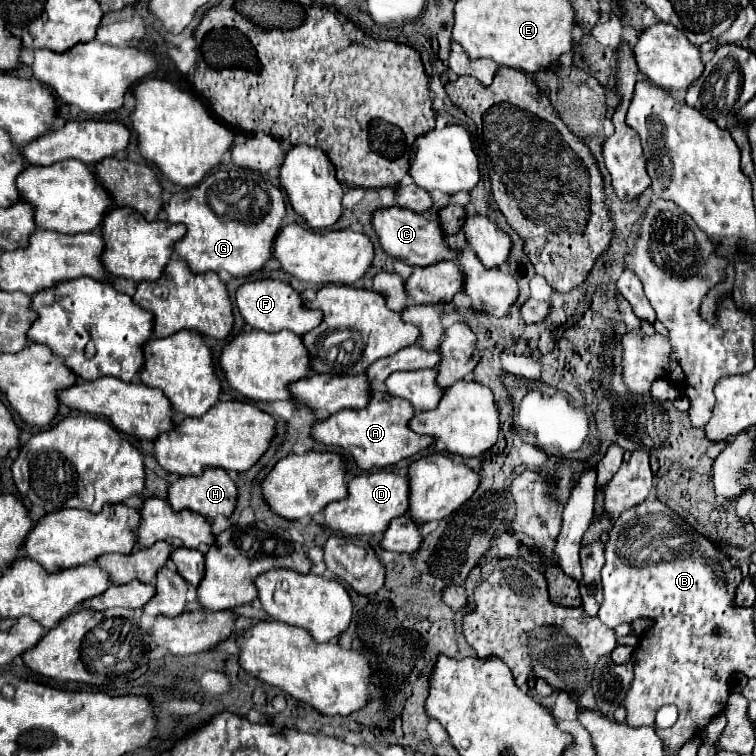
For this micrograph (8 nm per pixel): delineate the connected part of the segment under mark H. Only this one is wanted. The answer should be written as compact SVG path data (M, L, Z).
M222 468L204 470L202 476L178 478L168 488L168 504L208 518L230 516L236 508L238 486Z

